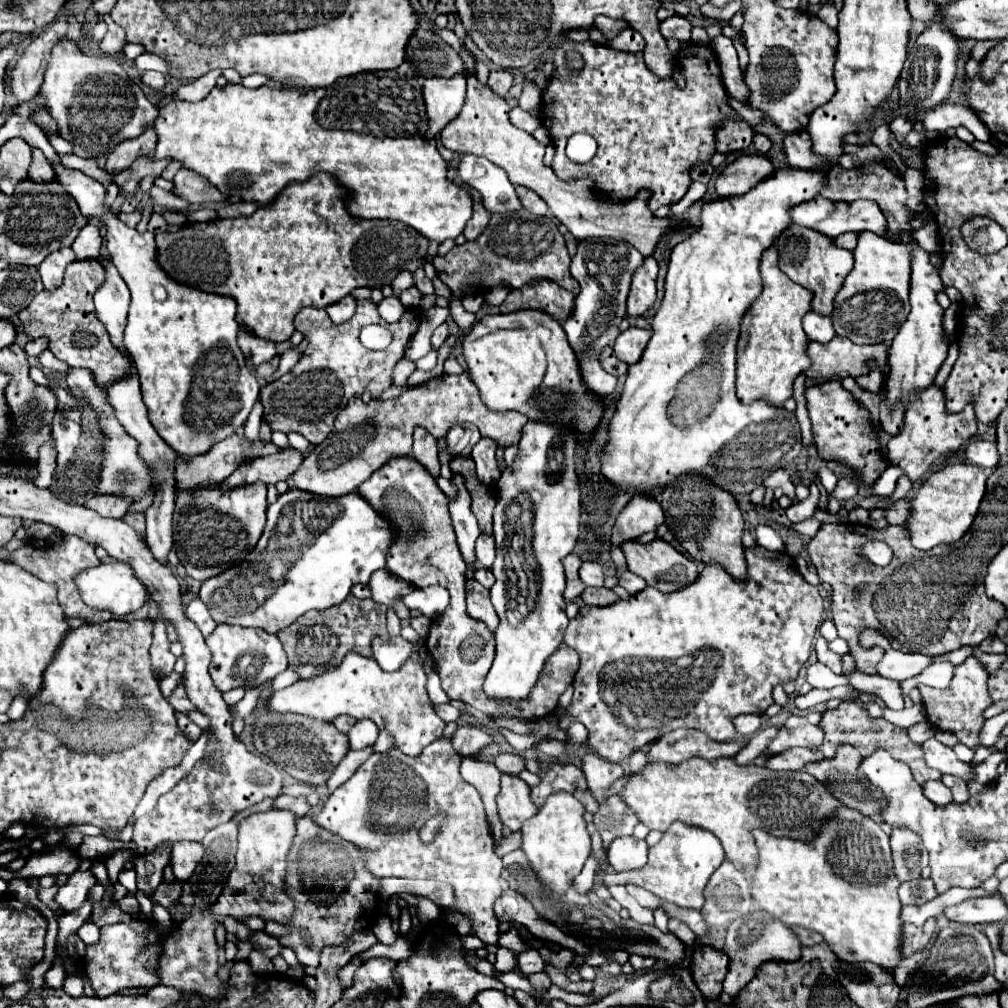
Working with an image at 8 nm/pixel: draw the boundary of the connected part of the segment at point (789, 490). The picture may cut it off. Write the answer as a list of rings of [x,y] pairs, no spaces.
[[[775,470],[775,474],[771,474],[765,482],[765,486],[769,488],[781,488],[783,494],[791,500],[795,500],[795,486],[793,486],[793,476],[787,470]]]

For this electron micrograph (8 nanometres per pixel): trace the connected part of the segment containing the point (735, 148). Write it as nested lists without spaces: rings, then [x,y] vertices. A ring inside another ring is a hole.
[[[727,120],[723,126],[715,130],[715,142],[717,142],[717,152],[727,154],[727,152],[741,152],[745,150],[753,140],[753,130],[745,120]]]

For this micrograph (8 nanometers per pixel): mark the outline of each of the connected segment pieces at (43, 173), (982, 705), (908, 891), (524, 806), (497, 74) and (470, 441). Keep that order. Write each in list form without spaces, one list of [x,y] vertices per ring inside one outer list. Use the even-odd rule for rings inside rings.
[[[33,148],[33,162],[31,162],[31,166],[29,166],[29,178],[33,180],[33,182],[53,182],[55,180],[55,172],[53,172],[53,168],[51,168],[51,164],[49,164],[49,160],[43,156],[43,152],[41,150],[37,150],[37,148]]]
[[[969,656],[963,664],[959,664],[955,668],[953,680],[945,690],[937,690],[937,688],[931,688],[931,686],[925,686],[925,684],[917,684],[917,688],[923,696],[923,706],[925,706],[925,712],[927,712],[927,720],[939,730],[953,732],[959,738],[959,742],[963,742],[971,750],[977,750],[977,746],[981,746],[979,732],[985,724],[983,712],[993,702],[989,692],[987,692],[987,676],[989,674],[985,670],[985,664],[979,662],[975,656]]]
[[[917,878],[917,880],[909,880],[909,882],[903,882],[899,886],[899,898],[903,904],[915,904],[915,906],[921,906],[929,900],[933,900],[937,896],[935,888],[933,888],[933,882],[927,878]]]
[[[503,774],[501,792],[497,796],[499,818],[511,830],[519,830],[525,820],[537,814],[537,806],[531,802],[531,788],[519,776]]]
[[[493,70],[489,74],[489,88],[499,94],[499,96],[505,96],[509,92],[509,88],[513,86],[513,74],[507,72],[507,70]]]
[[[453,426],[447,434],[447,446],[439,452],[441,464],[449,464],[455,456],[469,456],[473,444],[479,442],[477,426]],[[475,434],[475,438],[473,438]]]

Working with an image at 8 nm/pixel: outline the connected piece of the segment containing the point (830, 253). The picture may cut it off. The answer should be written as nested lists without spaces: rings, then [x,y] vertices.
[[[791,224],[777,240],[777,252],[779,252],[779,270],[785,272],[795,284],[801,284],[803,288],[809,288],[813,292],[811,310],[829,316],[833,312],[833,300],[851,272],[853,266],[853,254],[849,250],[833,246],[831,238],[823,238],[823,234],[815,234],[815,230],[807,230],[803,226]]]

